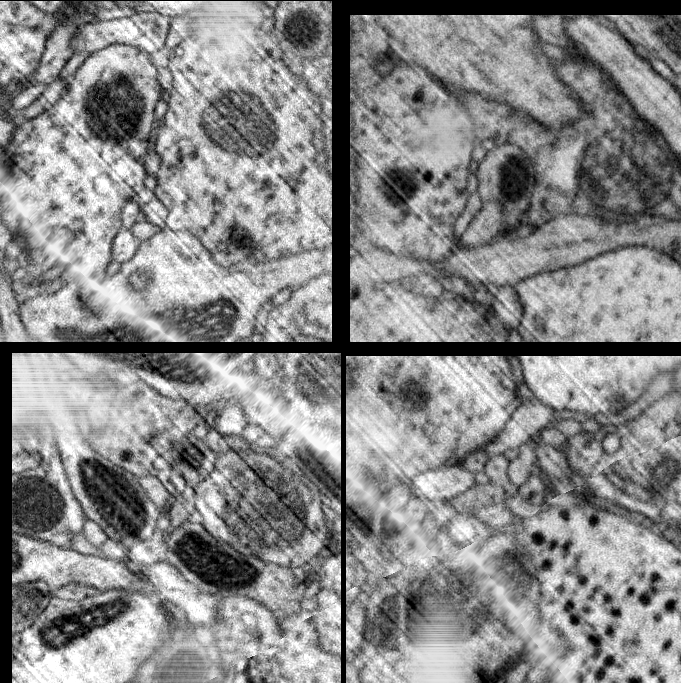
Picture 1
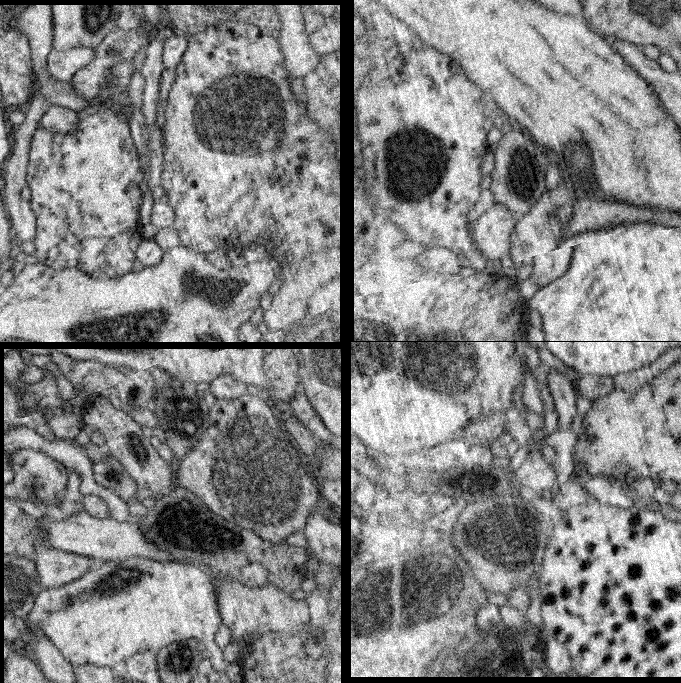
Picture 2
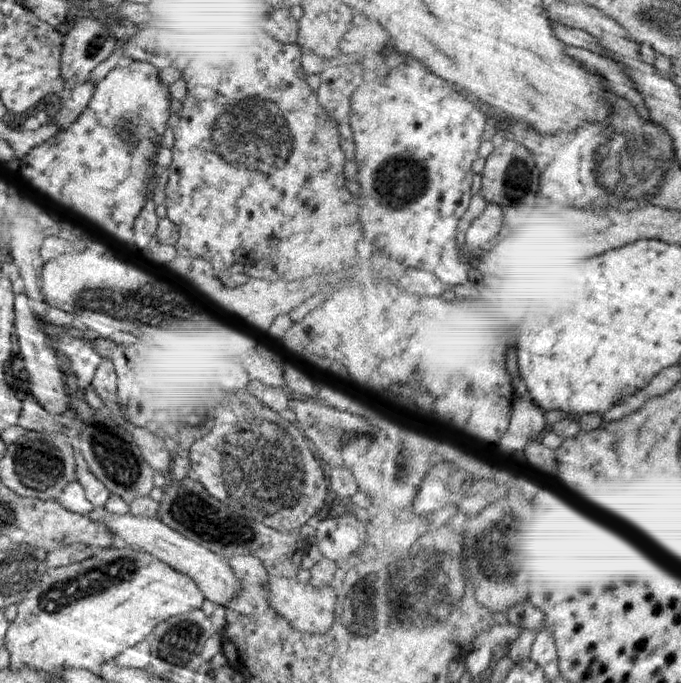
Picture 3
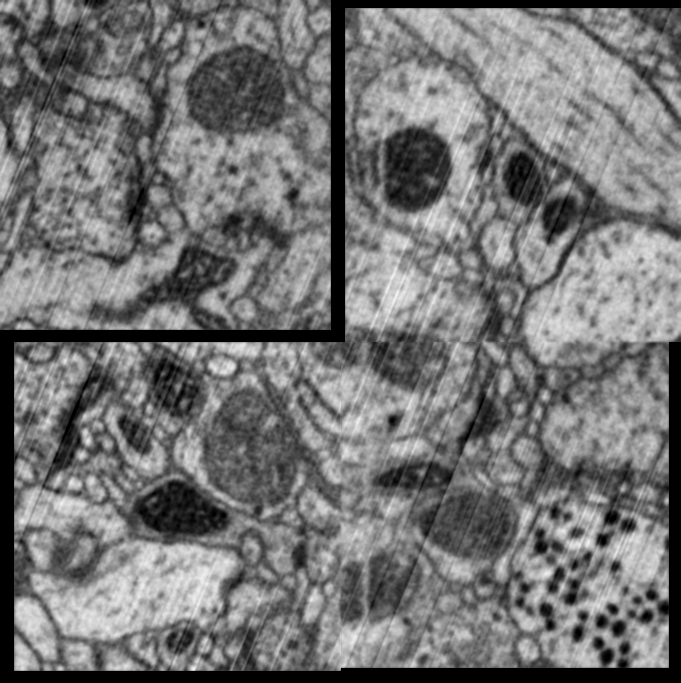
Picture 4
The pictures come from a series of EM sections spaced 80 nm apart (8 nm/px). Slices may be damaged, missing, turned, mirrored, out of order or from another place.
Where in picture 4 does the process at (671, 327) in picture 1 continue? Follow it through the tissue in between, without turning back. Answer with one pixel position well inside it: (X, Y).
(628, 291)

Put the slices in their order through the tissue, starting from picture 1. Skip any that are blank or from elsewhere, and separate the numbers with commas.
1, 3, 2, 4

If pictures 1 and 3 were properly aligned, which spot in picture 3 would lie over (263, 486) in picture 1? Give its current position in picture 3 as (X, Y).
(267, 450)

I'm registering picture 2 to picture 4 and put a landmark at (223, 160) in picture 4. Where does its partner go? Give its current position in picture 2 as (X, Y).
(221, 180)

